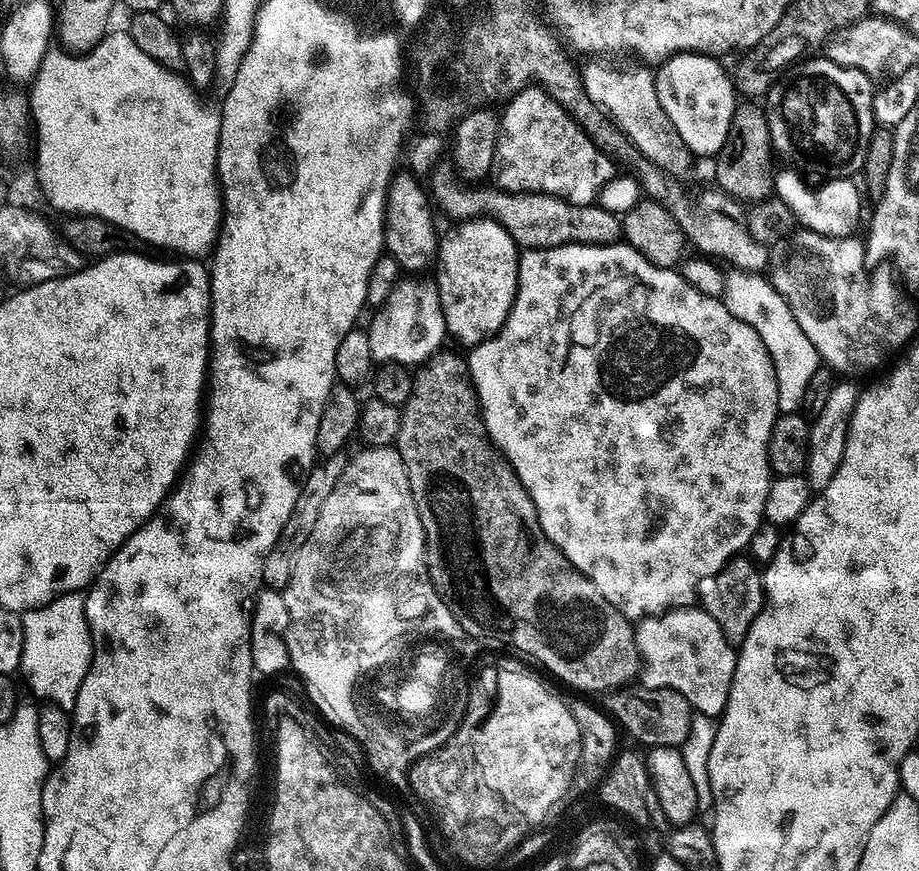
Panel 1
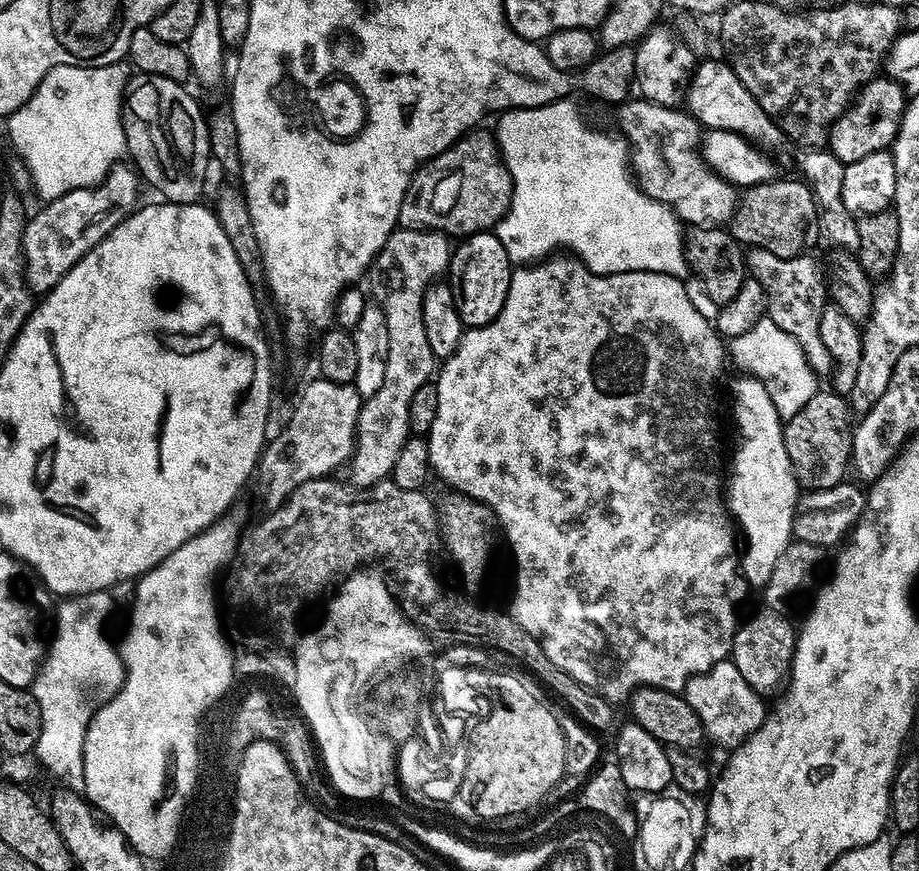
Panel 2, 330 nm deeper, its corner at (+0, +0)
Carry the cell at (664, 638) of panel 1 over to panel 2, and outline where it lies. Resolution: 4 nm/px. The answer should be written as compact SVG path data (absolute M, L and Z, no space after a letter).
M731 659L718 662L710 670L698 674L686 685L682 695L700 719L705 737L721 744L725 750L744 743L747 736L754 734L754 730L762 726L766 715L765 701L748 685L746 678L738 674L738 666L734 666Z

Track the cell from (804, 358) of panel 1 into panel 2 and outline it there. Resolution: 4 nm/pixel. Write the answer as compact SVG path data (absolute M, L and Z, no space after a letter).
M770 319L759 320L750 326L750 330L746 330L746 334L738 334L738 338L730 341L730 360L740 367L741 373L764 384L781 421L794 418L794 414L798 414L798 410L802 410L802 406L806 406L806 402L810 402L818 390L818 377L806 362L802 346L798 346L798 342L794 342L786 330L778 330Z

